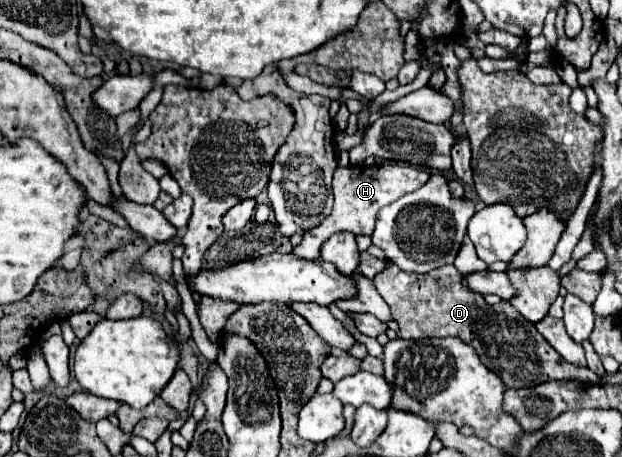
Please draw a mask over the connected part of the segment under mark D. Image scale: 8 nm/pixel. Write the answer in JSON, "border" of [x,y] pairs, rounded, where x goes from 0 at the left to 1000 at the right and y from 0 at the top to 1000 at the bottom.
{"border":[[[622,573],[619,591],[600,608],[606,639],[629,670],[632,700],[641,709],[645,740],[741,740],[760,757],[773,792],[796,814],[815,849],[857,849],[883,832],[931,832],[966,840],[941,801],[924,801],[905,788],[889,757],[863,726],[860,709],[838,696],[838,687],[815,661],[786,670],[777,648],[741,626],[741,600],[732,582],[712,582],[686,600],[664,600]]]}

